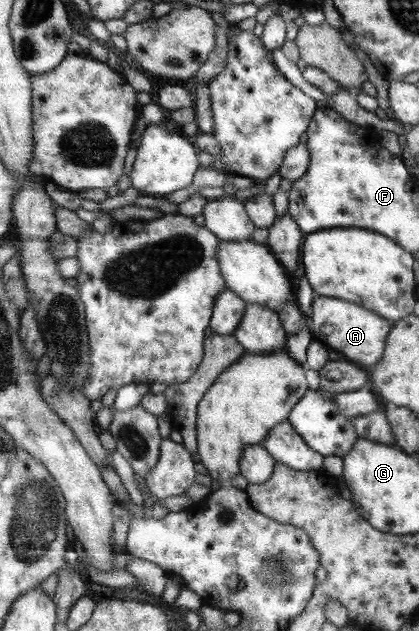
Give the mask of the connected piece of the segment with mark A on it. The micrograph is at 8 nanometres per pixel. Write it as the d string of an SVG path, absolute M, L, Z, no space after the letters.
M316 296L312 302L307 327L314 340L337 351L342 359L353 364L373 365L384 353L383 347L387 343L385 339L388 339L392 322L352 302Z

